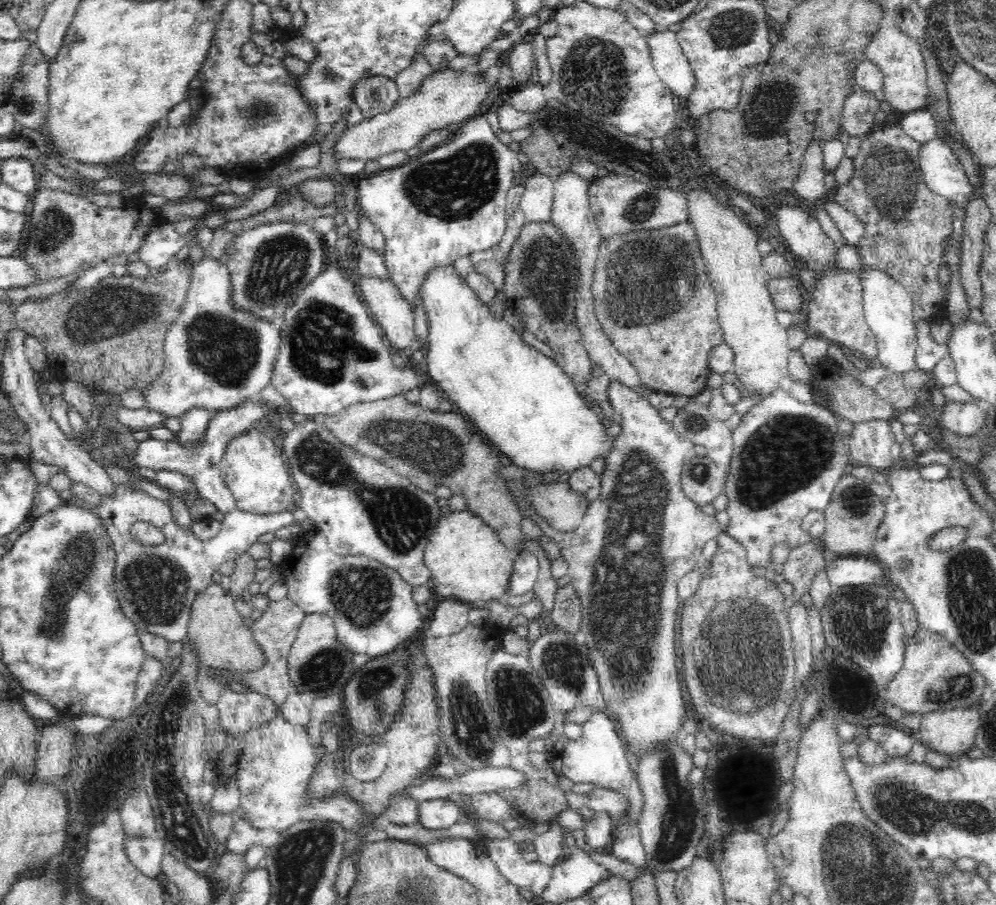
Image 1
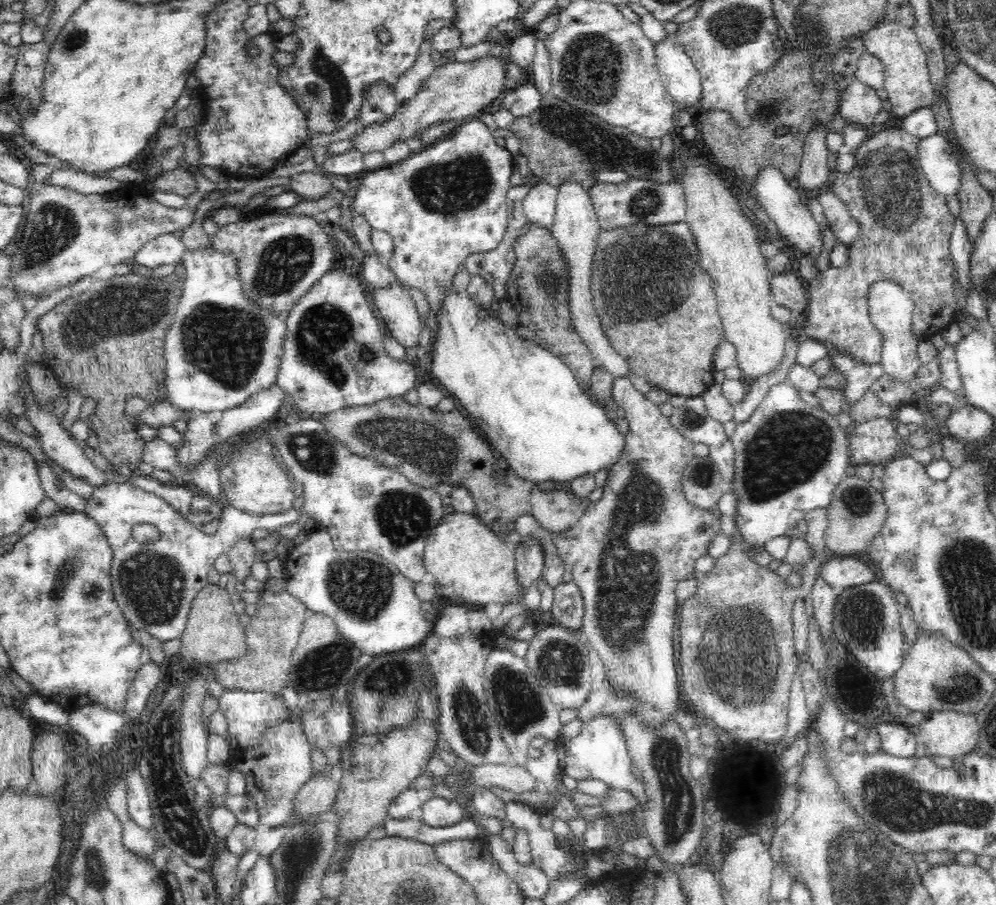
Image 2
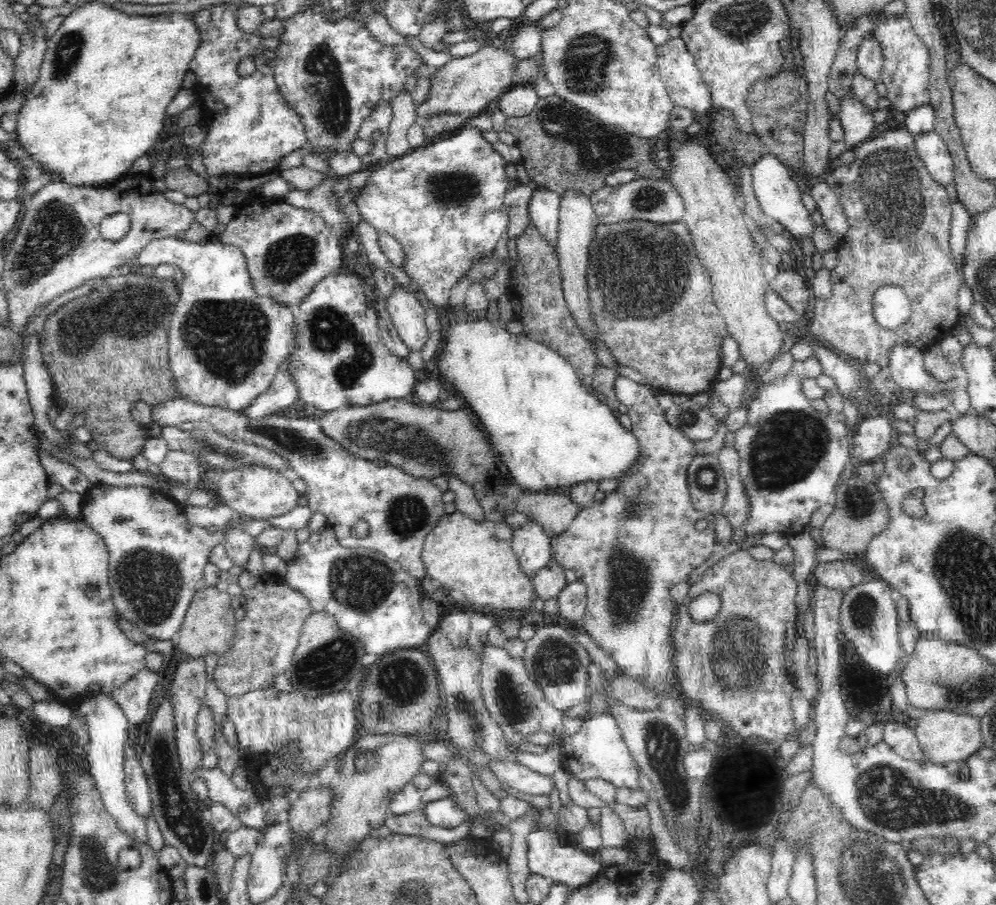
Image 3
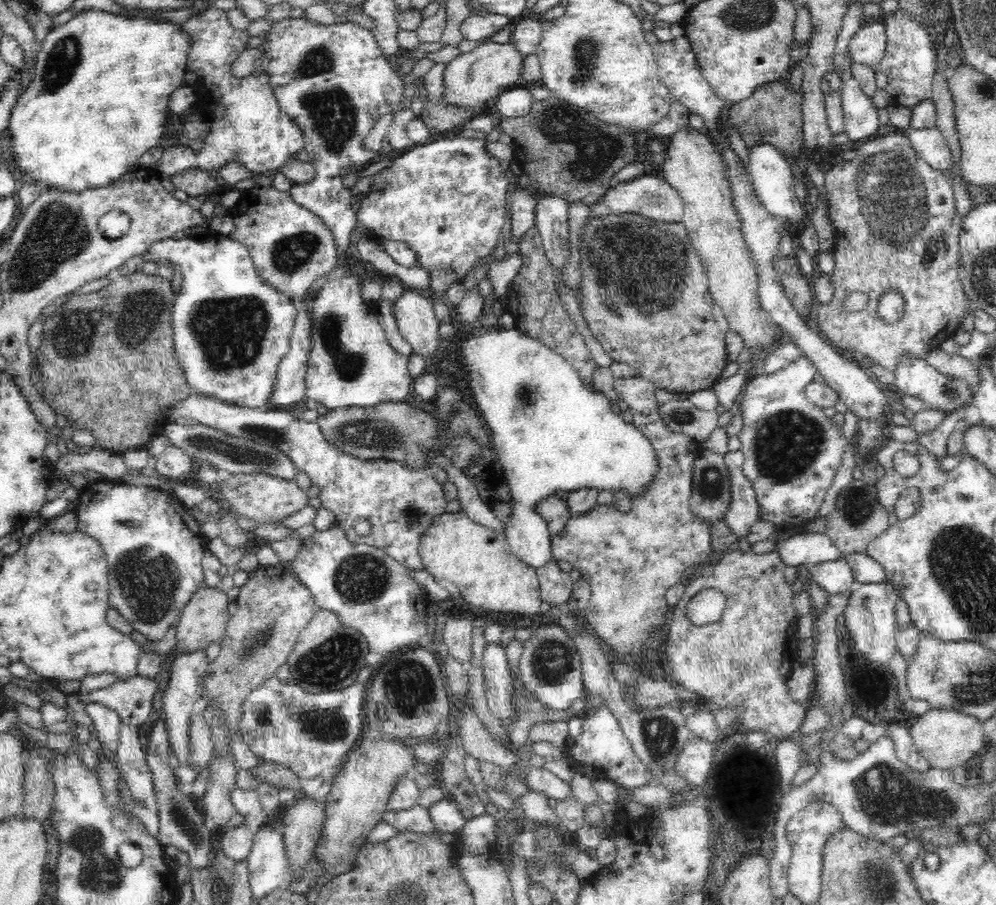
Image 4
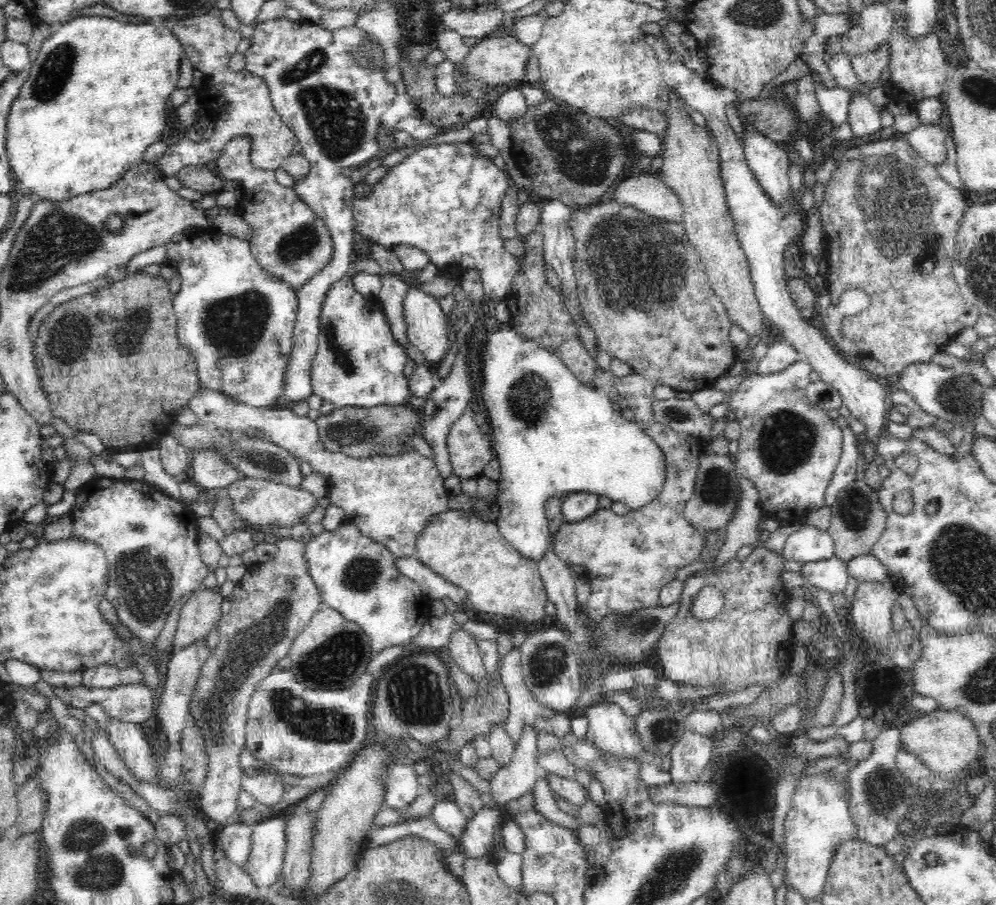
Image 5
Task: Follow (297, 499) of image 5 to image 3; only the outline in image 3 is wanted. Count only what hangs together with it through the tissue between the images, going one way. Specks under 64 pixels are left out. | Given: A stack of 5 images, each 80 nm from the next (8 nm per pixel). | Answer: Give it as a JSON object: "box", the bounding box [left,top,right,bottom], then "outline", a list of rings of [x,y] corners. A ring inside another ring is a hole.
{"box":[218,464,302,520],"outline":[[[262,464],[241,466],[236,470],[226,470],[220,478],[218,491],[222,500],[240,515],[260,520],[288,514],[302,502],[300,494],[291,484],[291,476],[275,472]]]}

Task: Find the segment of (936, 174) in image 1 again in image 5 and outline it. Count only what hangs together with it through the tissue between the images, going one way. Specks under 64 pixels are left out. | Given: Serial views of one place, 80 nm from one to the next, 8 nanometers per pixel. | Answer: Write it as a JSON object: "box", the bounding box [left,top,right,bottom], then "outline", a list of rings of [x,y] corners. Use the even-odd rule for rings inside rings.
{"box":[905,125,946,167],"outline":[[[918,125],[914,130],[905,134],[905,138],[918,156],[927,160],[932,167],[946,160],[946,140],[944,132],[938,125]]]}

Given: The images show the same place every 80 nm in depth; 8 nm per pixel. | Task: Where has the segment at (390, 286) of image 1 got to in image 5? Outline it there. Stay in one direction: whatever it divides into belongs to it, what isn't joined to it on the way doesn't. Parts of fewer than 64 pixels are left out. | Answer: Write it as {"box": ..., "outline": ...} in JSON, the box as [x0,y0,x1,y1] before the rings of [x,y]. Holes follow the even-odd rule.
{"box":[403,286,454,364],"outline":[[[410,286],[403,298],[403,315],[409,343],[422,352],[427,364],[439,363],[454,340],[446,329],[439,299]]]}

